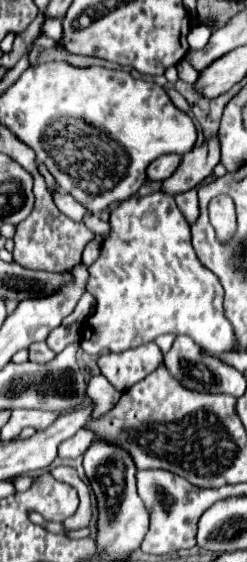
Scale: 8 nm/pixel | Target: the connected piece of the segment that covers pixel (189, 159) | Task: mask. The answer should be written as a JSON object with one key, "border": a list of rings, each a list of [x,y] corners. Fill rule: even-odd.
{"border":[[[214,134],[212,138],[204,140],[202,146],[194,146],[190,152],[182,156],[180,168],[168,180],[164,180],[162,190],[172,196],[178,192],[186,192],[204,182],[218,162],[220,162],[220,138],[218,134]]]}

